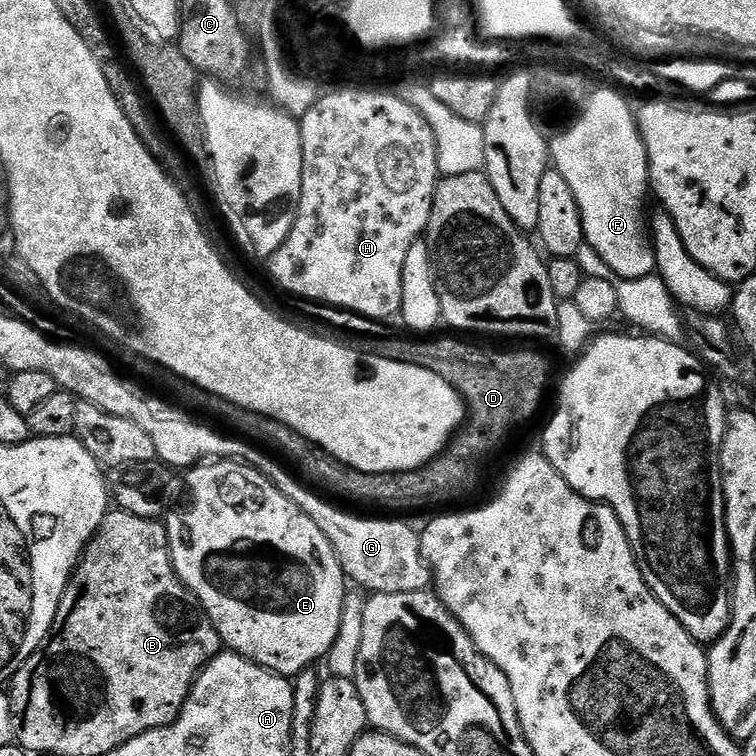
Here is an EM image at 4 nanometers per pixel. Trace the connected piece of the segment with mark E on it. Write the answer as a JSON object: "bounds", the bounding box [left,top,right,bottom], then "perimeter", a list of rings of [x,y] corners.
{"bounds":[166,458,346,678],"perimeter":[[[227,458],[217,459],[215,462],[201,462],[187,469],[188,488],[192,491],[192,508],[185,512],[176,512],[166,520],[168,529],[168,549],[172,555],[172,565],[178,578],[190,591],[195,594],[196,601],[204,608],[204,613],[210,618],[214,630],[218,630],[220,643],[229,652],[236,652],[248,660],[253,660],[258,666],[277,672],[280,676],[295,678],[307,673],[311,664],[320,664],[325,659],[328,651],[334,646],[338,638],[339,628],[342,626],[343,598],[346,593],[346,577],[342,566],[336,557],[334,546],[318,530],[318,526],[303,512],[278,486],[271,484],[257,468],[238,460]]]}

